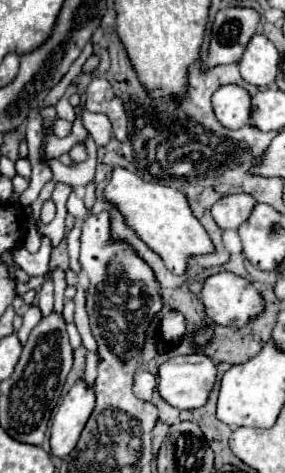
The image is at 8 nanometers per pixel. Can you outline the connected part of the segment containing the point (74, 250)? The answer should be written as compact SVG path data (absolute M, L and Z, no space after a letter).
M67 236L67 250L69 250L69 260L71 260L71 270L81 276L83 270L79 266L79 236Z

